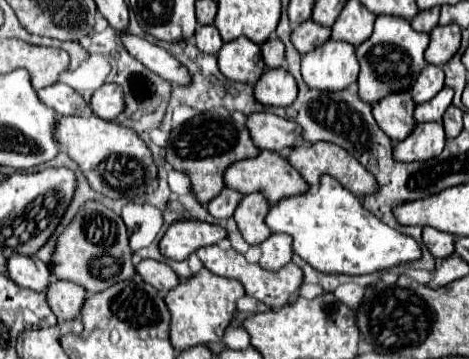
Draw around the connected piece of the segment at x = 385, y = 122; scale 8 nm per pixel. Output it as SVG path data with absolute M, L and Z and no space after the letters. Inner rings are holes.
M393 93L389 97L383 97L373 105L373 117L377 119L379 127L389 135L393 143L405 139L413 127L415 127L415 117L413 117L415 103L409 97L409 93Z

